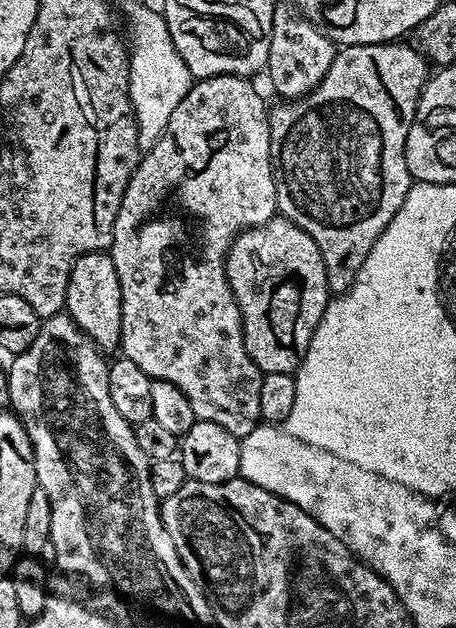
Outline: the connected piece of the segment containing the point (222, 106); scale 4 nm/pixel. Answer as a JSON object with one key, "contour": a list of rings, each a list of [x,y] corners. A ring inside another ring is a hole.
{"contour":[[[212,76],[194,83],[189,89],[187,98],[183,98],[183,102],[175,106],[174,112],[171,113],[171,122],[167,122],[167,130],[163,130],[159,142],[155,142],[155,146],[142,155],[140,164],[133,171],[127,190],[123,194],[123,202],[119,206],[119,214],[115,218],[115,234],[111,249],[115,274],[119,274],[121,287],[123,322],[121,323],[120,355],[124,359],[135,362],[135,366],[139,366],[139,370],[143,370],[153,381],[166,380],[179,386],[179,390],[183,390],[183,394],[191,402],[191,410],[196,414],[197,419],[215,422],[215,426],[223,426],[223,430],[238,438],[251,434],[251,430],[255,430],[257,425],[262,423],[259,390],[263,387],[261,381],[263,374],[247,354],[239,306],[233,297],[233,290],[225,273],[225,256],[238,234],[265,224],[278,215],[277,174],[271,146],[269,108],[264,98],[257,93],[253,83],[252,79],[243,76]]]}

